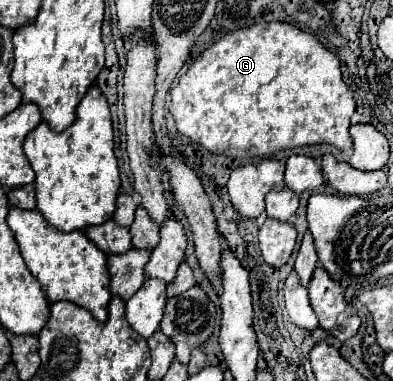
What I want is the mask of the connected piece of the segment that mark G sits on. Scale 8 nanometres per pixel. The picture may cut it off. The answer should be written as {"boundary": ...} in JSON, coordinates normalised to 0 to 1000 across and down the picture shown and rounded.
{"boundary":[[[697,55],[682,66],[606,76],[504,144],[438,234],[433,291],[463,354],[550,407],[621,417],[687,412],[707,396],[809,375],[835,375],[865,396],[880,396],[896,386],[885,339],[906,270],[891,234],[870,213],[860,150],[840,139],[799,92],[774,87],[748,66]]]}

